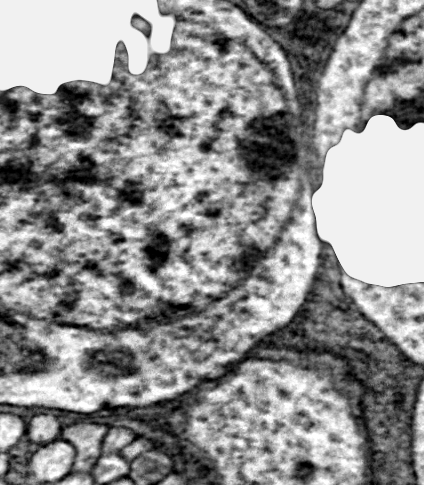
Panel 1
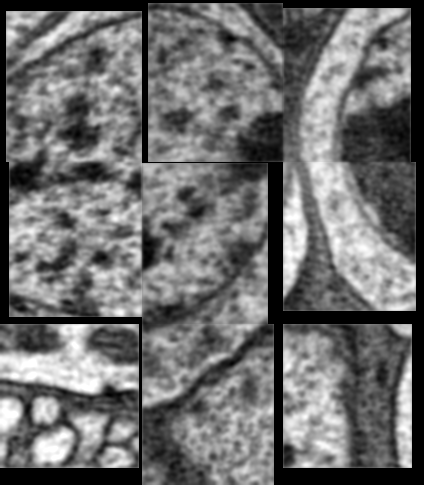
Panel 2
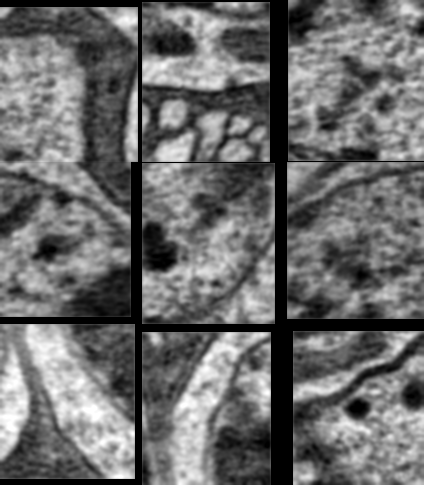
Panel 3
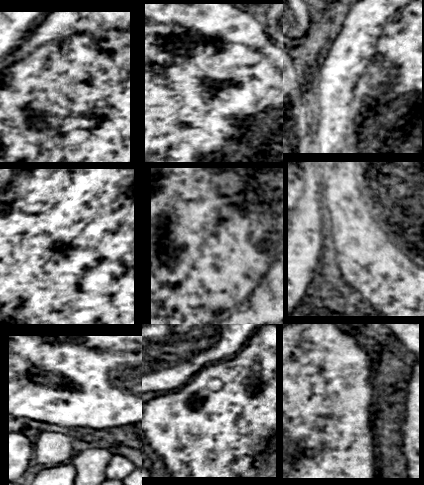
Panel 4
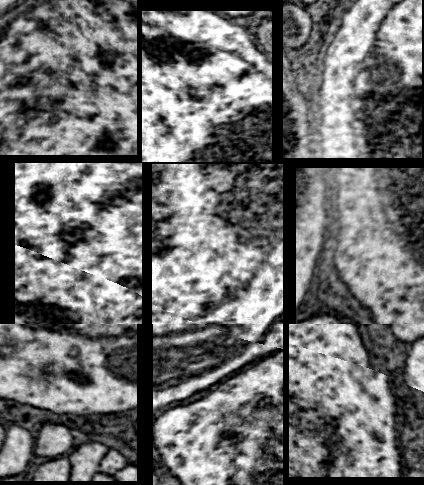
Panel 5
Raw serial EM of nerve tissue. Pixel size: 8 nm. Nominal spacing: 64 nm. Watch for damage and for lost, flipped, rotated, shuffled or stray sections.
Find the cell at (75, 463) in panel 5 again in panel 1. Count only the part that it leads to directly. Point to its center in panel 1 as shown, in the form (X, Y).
(87, 438)

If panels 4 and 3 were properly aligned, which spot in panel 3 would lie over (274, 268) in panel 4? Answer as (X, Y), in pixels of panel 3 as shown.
(260, 262)

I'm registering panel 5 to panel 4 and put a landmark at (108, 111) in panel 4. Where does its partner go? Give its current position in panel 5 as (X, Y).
(108, 84)

